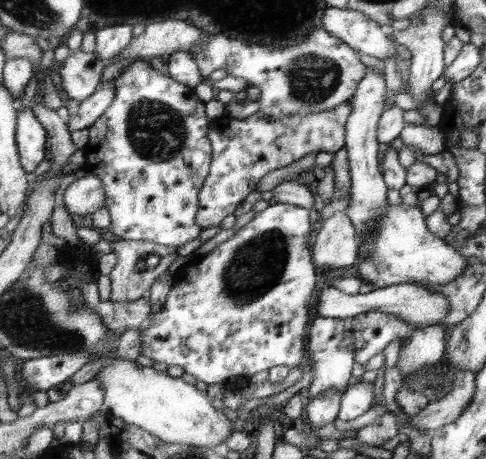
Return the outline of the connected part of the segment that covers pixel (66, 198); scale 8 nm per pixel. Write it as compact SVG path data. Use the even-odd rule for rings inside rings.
M92 173L74 179L64 192L63 201L70 214L94 214L96 210L106 207L102 181Z

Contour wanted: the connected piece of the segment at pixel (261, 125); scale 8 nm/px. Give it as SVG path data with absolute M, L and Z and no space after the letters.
M348 99L330 110L307 115L294 113L272 118L257 111L246 119L238 119L225 112L220 118L212 120L208 126L208 138L214 157L209 176L200 188L197 223L202 229L219 226L226 216L234 214L234 210L270 170L284 168L316 150L335 153L344 148L351 113L351 100Z

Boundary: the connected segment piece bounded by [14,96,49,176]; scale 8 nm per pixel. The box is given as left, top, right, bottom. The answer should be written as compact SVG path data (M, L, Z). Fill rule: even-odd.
M22 96L14 98L16 102L18 118L17 142L19 158L22 160L24 170L33 172L38 168L40 160L44 160L44 148L46 148L47 127L35 117L32 109L22 109Z

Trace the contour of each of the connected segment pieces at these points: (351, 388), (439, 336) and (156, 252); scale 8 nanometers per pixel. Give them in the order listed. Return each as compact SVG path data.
M362 380L353 381L342 393L339 408L340 420L349 421L372 408L374 402L374 386Z
M433 325L414 330L401 345L397 367L400 375L420 370L446 359L447 339L444 326Z
M113 240L112 253L116 254L116 266L109 274L112 280L110 302L114 304L128 304L148 296L151 287L155 285L179 256L178 247L168 247L159 243L138 240Z

